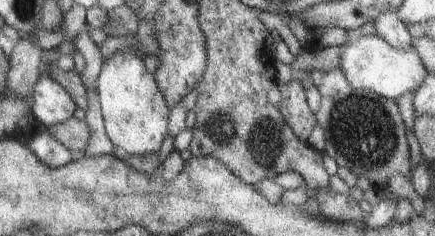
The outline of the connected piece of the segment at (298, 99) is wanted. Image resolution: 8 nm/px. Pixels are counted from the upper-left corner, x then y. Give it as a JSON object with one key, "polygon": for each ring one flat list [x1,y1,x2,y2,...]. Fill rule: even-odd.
{"polygon":[[295,77,287,84,279,84,276,80,275,83,280,94,280,100,276,106,283,116,285,124,291,128,291,132,295,134,297,140,305,142,316,124,316,118,305,103,305,89,301,85,301,81]]}

